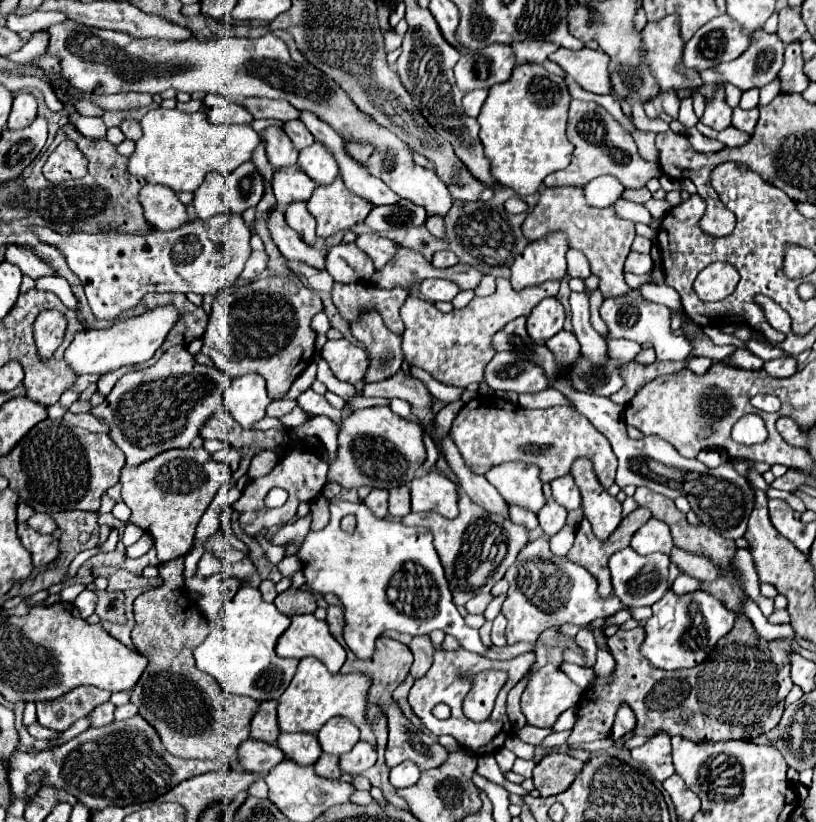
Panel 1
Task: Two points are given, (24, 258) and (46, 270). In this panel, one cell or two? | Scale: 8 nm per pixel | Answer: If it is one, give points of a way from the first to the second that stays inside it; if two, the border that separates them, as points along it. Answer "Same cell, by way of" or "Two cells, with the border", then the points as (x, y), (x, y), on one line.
Same cell, by way of (33, 264)

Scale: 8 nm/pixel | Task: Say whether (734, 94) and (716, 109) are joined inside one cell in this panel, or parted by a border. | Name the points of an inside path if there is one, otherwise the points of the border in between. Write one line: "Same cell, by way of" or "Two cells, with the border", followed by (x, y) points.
Two cells, with the border (722, 86), (724, 90), (724, 97), (726, 103), (733, 110)

